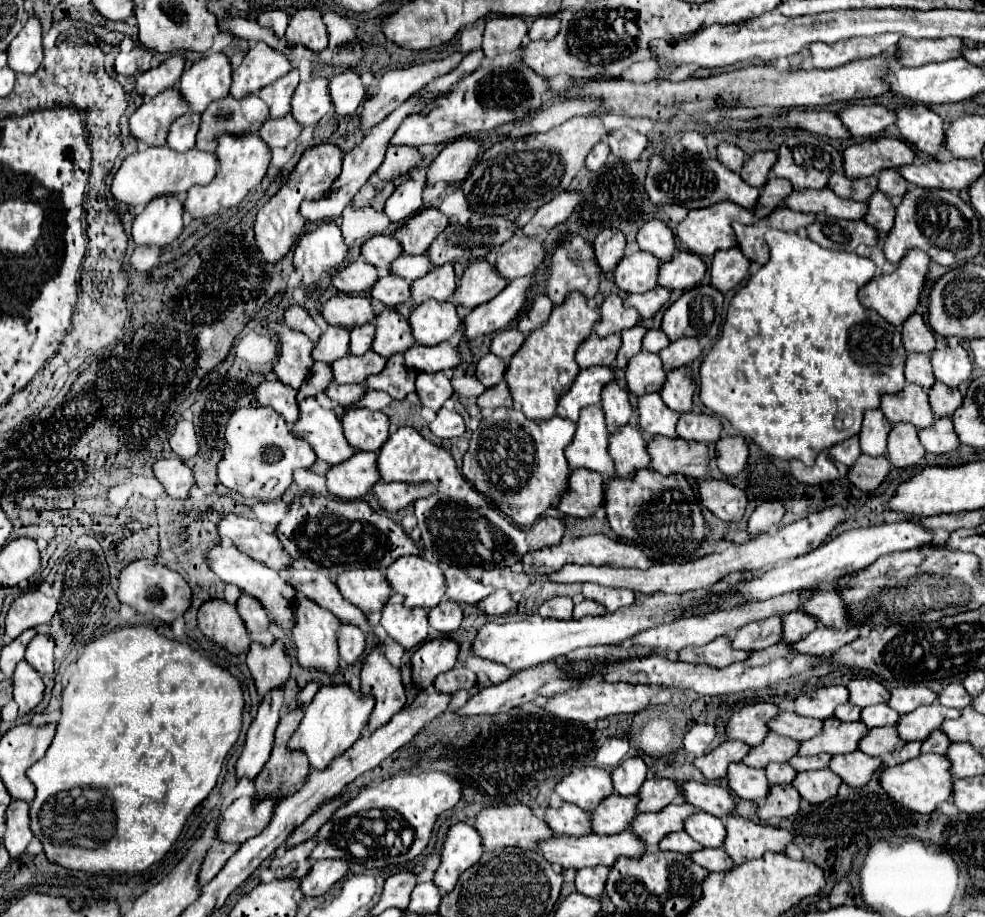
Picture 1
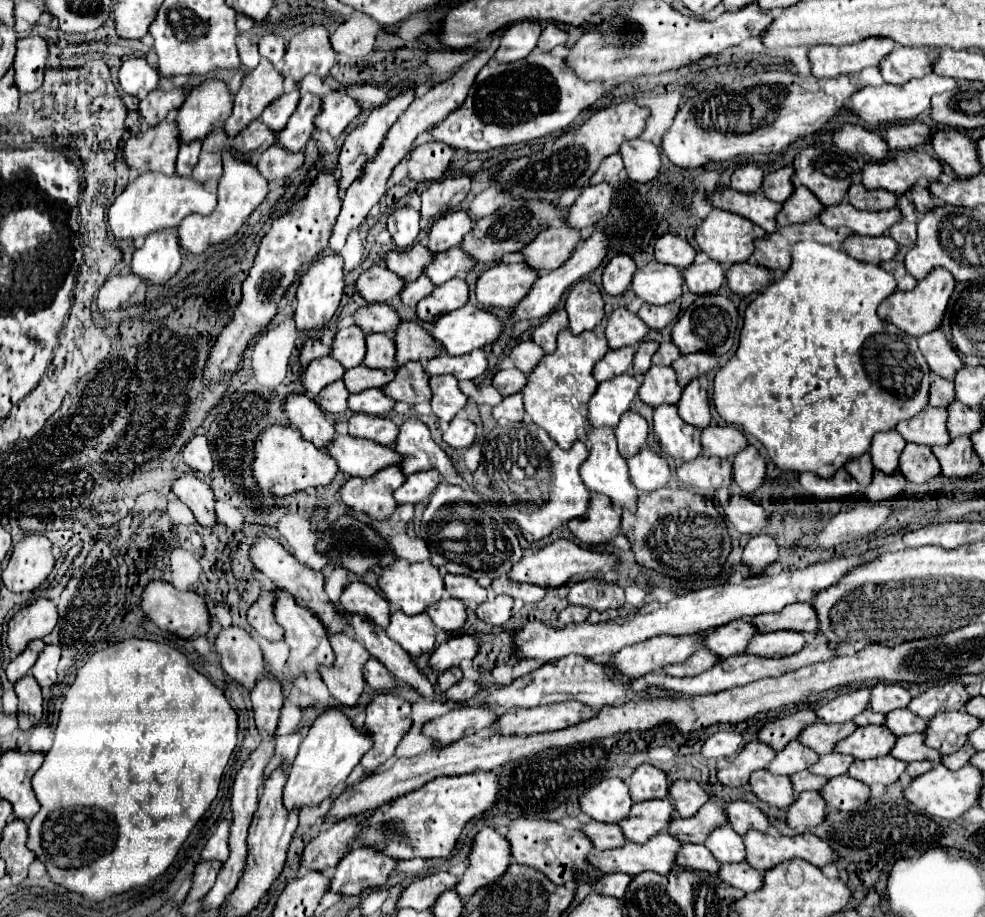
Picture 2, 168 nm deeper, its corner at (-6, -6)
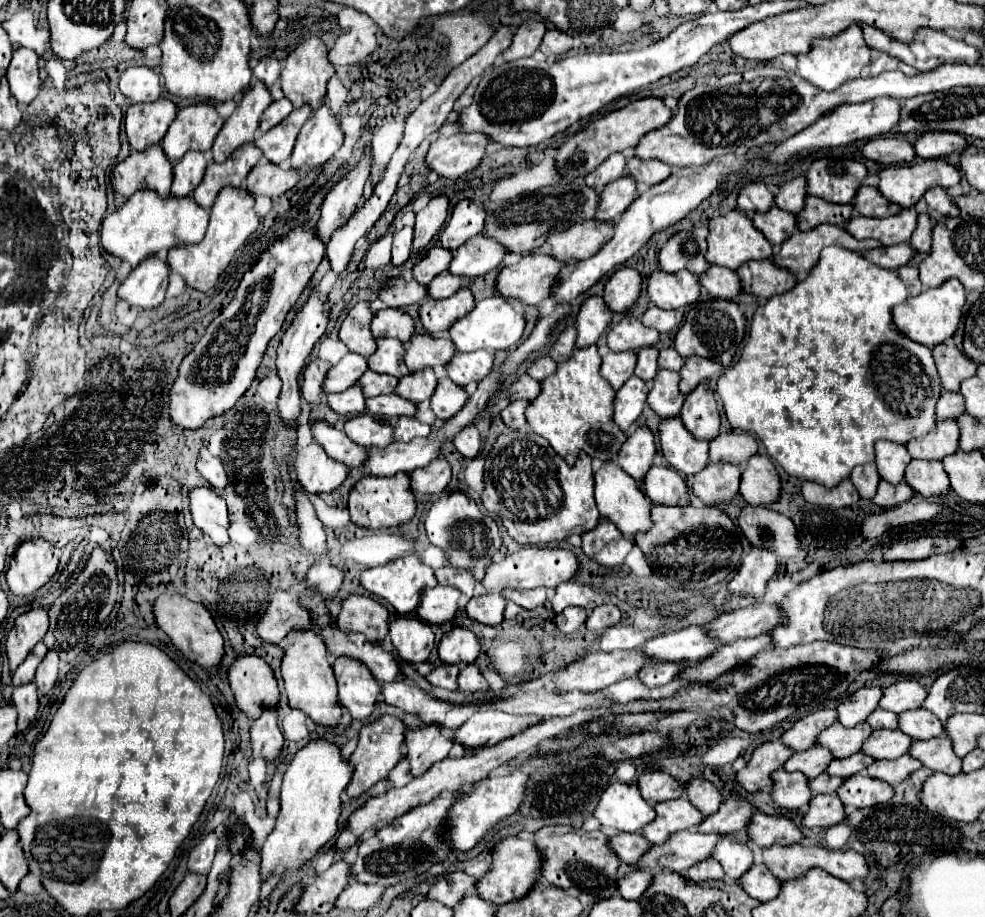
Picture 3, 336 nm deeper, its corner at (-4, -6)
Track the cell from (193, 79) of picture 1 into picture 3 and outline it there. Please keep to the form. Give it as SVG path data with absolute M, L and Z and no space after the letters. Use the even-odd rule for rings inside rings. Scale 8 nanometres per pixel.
M192 104L178 110L162 140L166 158L176 164L190 150L208 152L222 124L224 122L212 104Z

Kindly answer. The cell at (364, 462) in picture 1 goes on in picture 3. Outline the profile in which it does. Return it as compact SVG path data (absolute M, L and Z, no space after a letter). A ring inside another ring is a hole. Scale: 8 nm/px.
M398 472L392 478L364 476L350 492L348 510L350 510L350 520L356 526L362 526L368 530L400 526L400 524L412 520L416 514L416 498L410 488L410 476L406 472Z

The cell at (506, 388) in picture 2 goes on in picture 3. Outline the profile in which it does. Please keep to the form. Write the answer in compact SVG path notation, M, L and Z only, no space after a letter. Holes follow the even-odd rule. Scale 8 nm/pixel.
M522 374L512 386L510 386L510 396L512 398L522 398L522 400L534 400L540 394L540 382L530 378L528 374Z

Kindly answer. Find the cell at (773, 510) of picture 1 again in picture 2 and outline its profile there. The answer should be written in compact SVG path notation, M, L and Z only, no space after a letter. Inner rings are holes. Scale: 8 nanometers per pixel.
M756 534L744 548L742 560L756 568L756 574L762 574L766 568L778 562L778 546L770 534Z

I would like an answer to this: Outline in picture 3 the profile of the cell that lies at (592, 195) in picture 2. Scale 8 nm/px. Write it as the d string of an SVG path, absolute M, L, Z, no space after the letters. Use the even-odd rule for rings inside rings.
M624 176L614 184L608 184L602 192L602 204L598 206L596 220L616 220L638 196L636 180L632 176Z

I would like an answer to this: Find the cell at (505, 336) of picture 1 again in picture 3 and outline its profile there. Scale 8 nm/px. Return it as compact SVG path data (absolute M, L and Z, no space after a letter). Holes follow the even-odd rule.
M540 356L536 362L530 364L528 368L528 374L538 380L538 382L544 382L548 376L552 376L556 372L556 362L550 358L550 356Z

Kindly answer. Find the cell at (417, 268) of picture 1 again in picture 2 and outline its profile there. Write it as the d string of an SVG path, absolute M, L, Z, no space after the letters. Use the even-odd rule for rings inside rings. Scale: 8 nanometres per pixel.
M450 248L446 252L434 254L432 262L428 266L424 266L422 274L428 276L432 280L432 284L440 286L446 280L450 280L470 268L474 268L472 260L468 260L468 256L464 256L464 252L460 252L460 248Z

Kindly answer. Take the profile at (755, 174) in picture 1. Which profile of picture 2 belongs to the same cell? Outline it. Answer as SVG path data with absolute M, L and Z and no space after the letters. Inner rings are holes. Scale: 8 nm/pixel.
M784 166L780 170L774 170L764 176L762 180L762 192L772 202L784 202L792 194L792 166Z

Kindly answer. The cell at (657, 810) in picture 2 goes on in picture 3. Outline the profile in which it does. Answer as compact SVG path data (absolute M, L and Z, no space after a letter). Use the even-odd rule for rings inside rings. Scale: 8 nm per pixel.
M680 796L678 800L656 804L656 818L642 830L642 836L646 836L650 844L660 846L674 832L694 828L702 820L704 820L704 814L696 806L692 806L686 796Z

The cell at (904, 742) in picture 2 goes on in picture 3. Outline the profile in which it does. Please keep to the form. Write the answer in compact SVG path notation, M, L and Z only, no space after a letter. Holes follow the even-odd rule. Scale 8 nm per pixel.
M948 736L916 740L910 748L910 754L930 770L938 770L950 776L962 774L962 760L954 754L952 742Z

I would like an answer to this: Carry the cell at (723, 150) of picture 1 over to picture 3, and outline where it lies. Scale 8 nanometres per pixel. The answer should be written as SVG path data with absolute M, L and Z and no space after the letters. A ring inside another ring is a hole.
M750 182L738 196L738 208L744 214L768 212L774 206L774 194L762 182Z

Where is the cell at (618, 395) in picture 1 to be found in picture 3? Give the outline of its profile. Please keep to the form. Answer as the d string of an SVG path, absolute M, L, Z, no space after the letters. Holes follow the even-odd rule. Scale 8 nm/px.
M640 426L636 428L636 432L628 434L628 440L622 446L622 452L618 452L618 464L636 482L644 482L646 472L654 466L656 454L658 450L656 450L654 434L646 426Z

